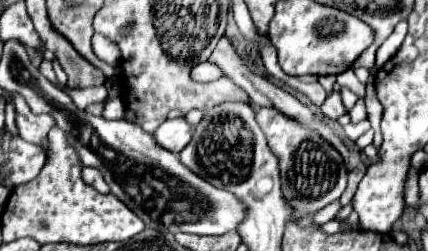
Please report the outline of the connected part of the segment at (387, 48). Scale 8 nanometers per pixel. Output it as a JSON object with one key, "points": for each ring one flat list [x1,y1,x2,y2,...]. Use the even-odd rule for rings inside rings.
{"points":[[404,19,404,21,400,21,400,23,396,25,394,33,378,47,378,51,376,51,376,67,378,67,378,69,380,69,390,57,394,57,394,53,398,51,398,47,402,45,402,41,404,41,404,37,406,37,406,29,408,29,408,25,406,25,406,19]]}

